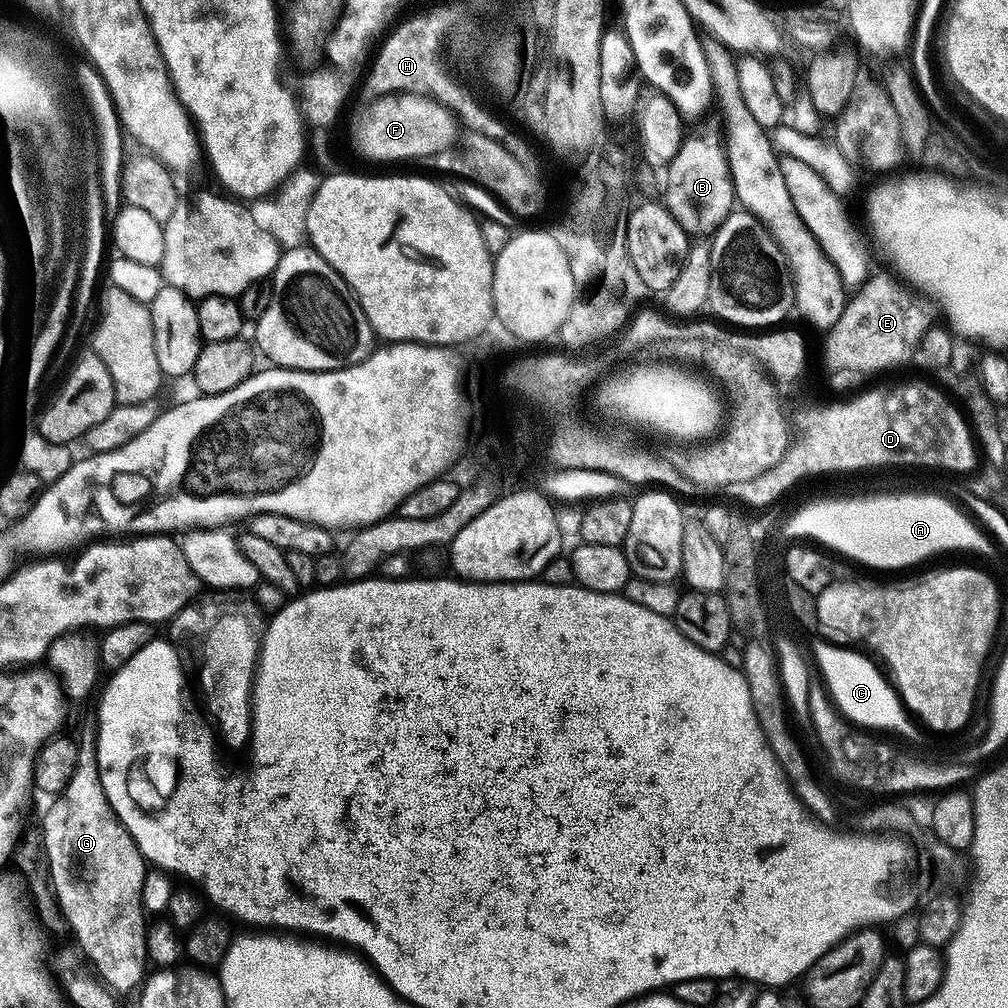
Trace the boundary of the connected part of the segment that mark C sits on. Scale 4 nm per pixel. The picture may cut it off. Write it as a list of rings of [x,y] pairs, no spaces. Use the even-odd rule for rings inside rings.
[[[836,644],[815,645],[812,656],[816,658],[819,675],[832,702],[846,720],[853,725],[892,732],[907,743],[921,743],[923,729],[905,708],[892,682],[868,657],[848,648],[839,648]]]

